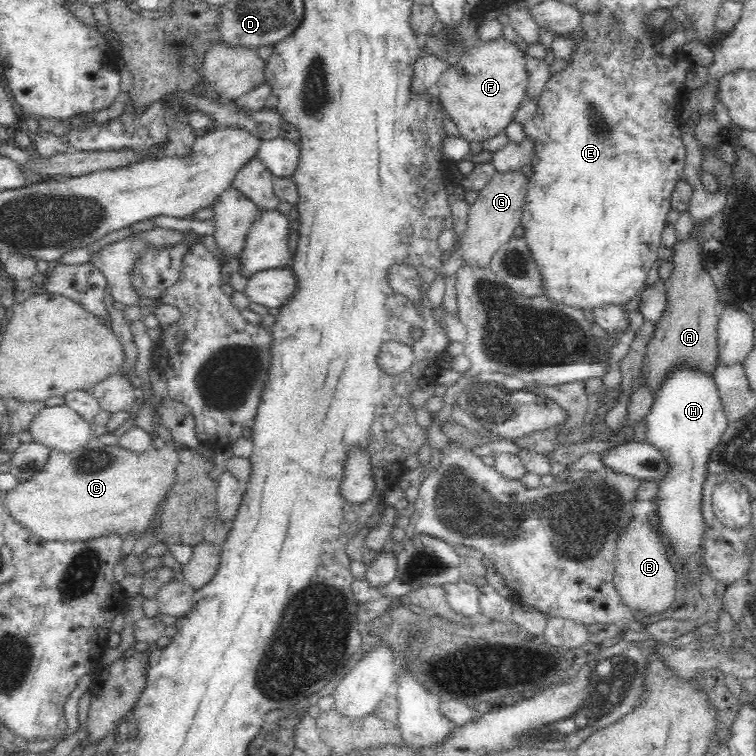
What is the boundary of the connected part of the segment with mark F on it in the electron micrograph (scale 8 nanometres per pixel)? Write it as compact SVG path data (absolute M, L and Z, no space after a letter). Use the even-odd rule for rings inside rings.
M504 37L477 43L470 51L460 57L460 60L446 67L437 80L434 91L437 92L443 110L446 110L449 118L459 130L460 136L471 143L473 141L484 142L488 138L502 132L514 118L517 108L520 108L526 97L526 85L528 74L526 73L525 50L522 51L514 41L508 41Z

